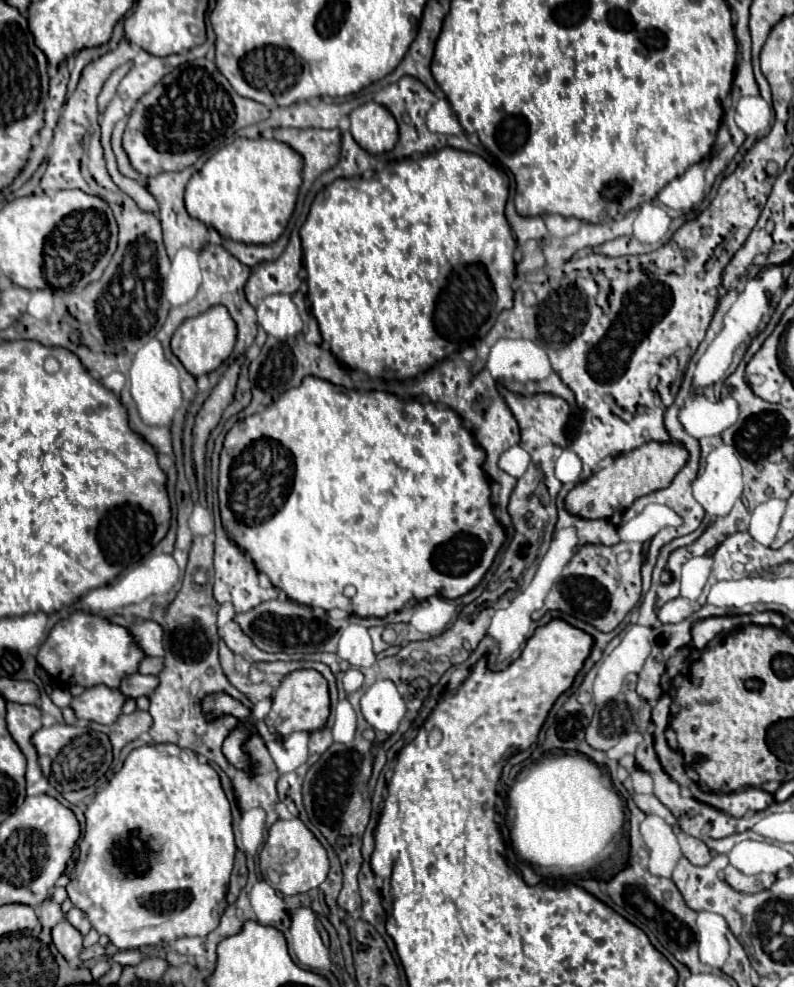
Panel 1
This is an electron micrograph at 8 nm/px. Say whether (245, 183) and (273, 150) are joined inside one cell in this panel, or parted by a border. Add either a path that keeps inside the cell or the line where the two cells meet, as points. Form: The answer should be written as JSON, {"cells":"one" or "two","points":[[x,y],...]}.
{"cells":"one","points":[[254,178]]}

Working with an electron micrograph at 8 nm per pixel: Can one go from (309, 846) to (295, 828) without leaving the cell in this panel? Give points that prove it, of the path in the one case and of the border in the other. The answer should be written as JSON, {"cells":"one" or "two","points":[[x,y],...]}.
{"cells":"one","points":[[301,836]]}

